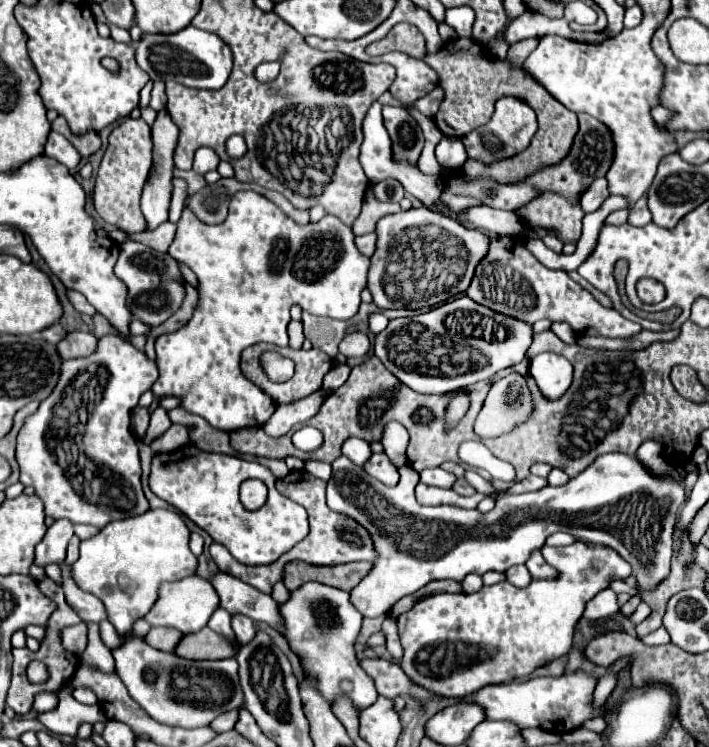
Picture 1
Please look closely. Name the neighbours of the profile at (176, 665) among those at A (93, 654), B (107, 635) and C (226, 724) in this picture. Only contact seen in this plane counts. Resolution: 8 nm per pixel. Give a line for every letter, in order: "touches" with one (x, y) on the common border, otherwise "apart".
A: touches (114, 661)
B: touches (120, 644)
C: touches (221, 714)

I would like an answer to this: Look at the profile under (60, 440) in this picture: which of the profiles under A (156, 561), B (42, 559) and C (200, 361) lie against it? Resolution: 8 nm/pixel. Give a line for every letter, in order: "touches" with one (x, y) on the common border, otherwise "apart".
A: touches (126, 518)
B: touches (67, 520)
C: touches (157, 375)

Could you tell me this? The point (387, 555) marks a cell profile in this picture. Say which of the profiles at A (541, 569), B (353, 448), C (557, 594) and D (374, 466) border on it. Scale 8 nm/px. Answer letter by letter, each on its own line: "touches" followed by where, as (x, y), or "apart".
A: touches (532, 555)
B: touches (351, 461)
C: touches (611, 548)
D: touches (380, 480)

